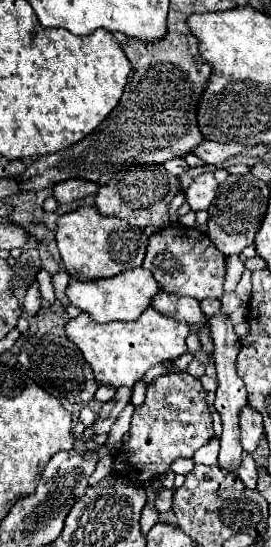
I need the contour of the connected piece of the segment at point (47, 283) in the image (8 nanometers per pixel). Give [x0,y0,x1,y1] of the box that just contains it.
[36,268,56,304]

